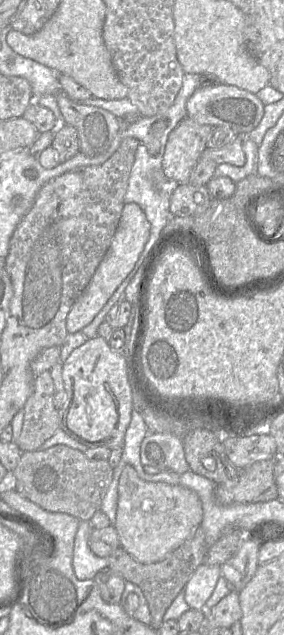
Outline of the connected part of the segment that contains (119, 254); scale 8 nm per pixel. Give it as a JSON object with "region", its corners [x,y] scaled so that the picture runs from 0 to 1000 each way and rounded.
{"region":[[[440,320],[426,342],[391,383],[338,422],[303,454],[275,466],[232,499],[239,524],[285,521],[352,491],[380,471],[465,425],[493,398],[500,397],[528,365],[528,351],[511,335],[479,320]]]}

